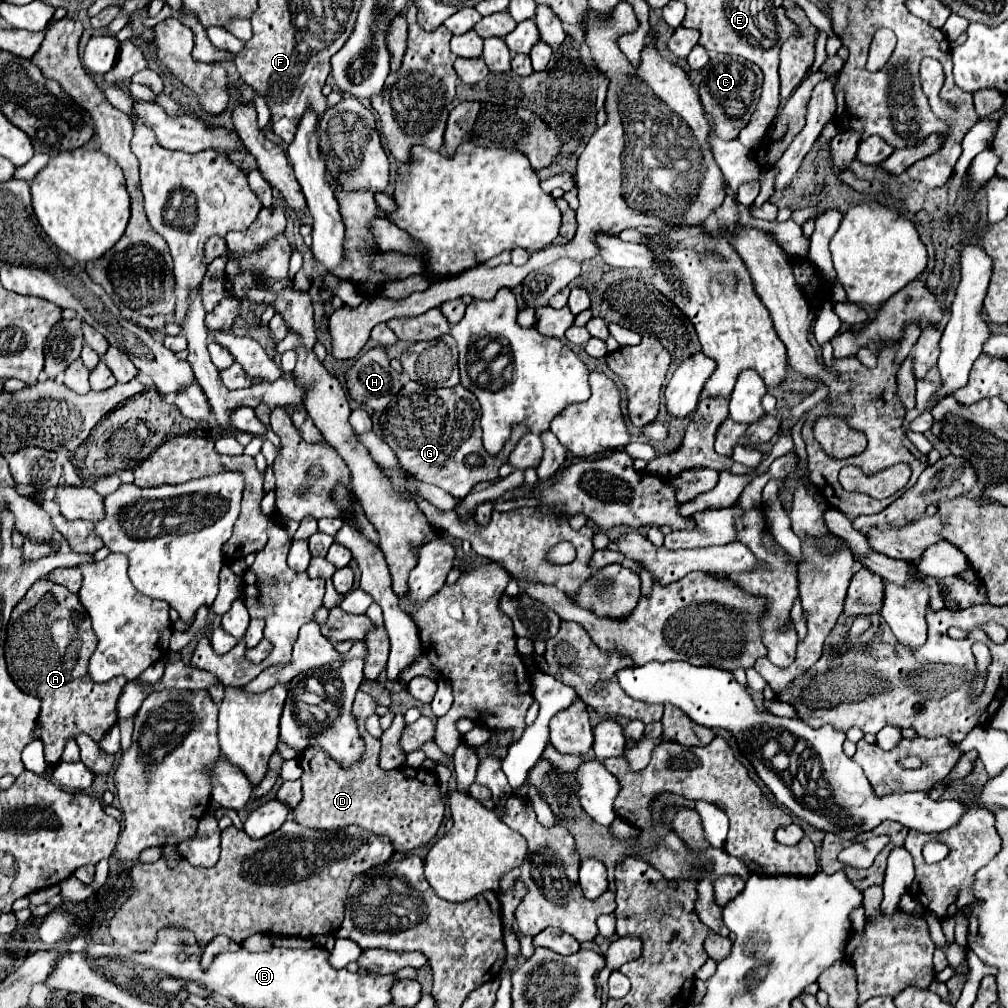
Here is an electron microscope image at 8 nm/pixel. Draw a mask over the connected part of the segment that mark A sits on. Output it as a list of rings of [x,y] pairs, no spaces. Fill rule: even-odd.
[[[38,579],[12,611],[6,639],[6,661],[14,683],[24,691],[42,699],[40,739],[46,747],[48,765],[56,765],[62,757],[66,741],[80,733],[100,741],[118,721],[116,701],[126,685],[124,677],[108,683],[92,683],[86,667],[96,649],[96,635],[90,619],[78,601],[78,595],[50,579]]]

